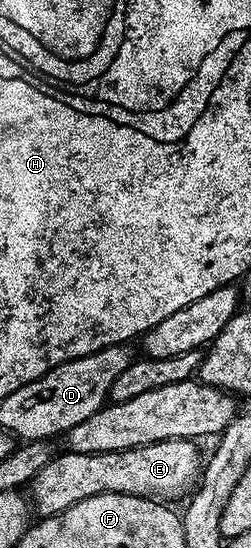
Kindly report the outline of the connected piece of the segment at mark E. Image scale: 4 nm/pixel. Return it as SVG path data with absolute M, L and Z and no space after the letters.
M161 441L115 453L62 451L30 480L28 500L39 518L51 517L92 495L131 493L151 499L185 498L197 486L204 468L194 441Z

